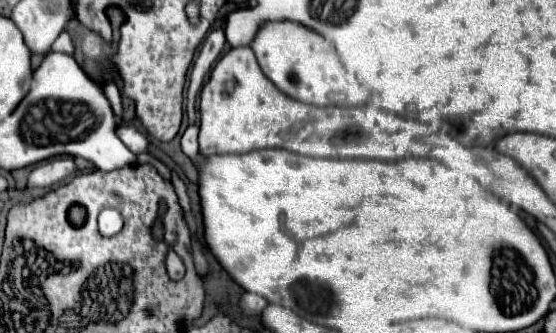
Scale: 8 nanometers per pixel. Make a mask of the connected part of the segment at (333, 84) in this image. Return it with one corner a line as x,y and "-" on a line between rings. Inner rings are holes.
264,24
250,48
254,50
262,72
290,98
314,106
346,106
348,98
352,102
352,94
354,98
362,98
362,102
366,100
362,96
366,92
347,77
346,68
340,64
334,48
330,48
330,42
300,24

